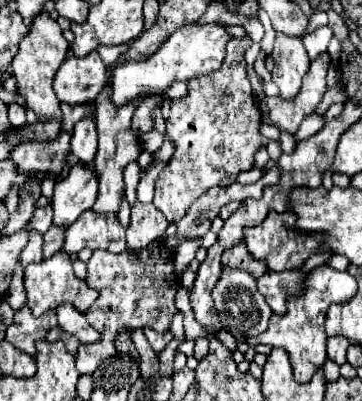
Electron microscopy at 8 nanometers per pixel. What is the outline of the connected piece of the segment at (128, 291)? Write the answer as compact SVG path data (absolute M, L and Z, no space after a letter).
M164 237L152 241L142 249L126 249L122 253L94 251L88 261L86 283L100 293L100 297L86 311L86 319L96 331L102 333L102 339L78 347L76 369L80 373L94 373L106 357L116 355L114 341L118 333L130 333L140 327L150 327L158 333L166 333L170 331L170 323L178 313L178 307L174 305L176 291L180 287L180 281L176 277L176 259L174 251L166 247Z

